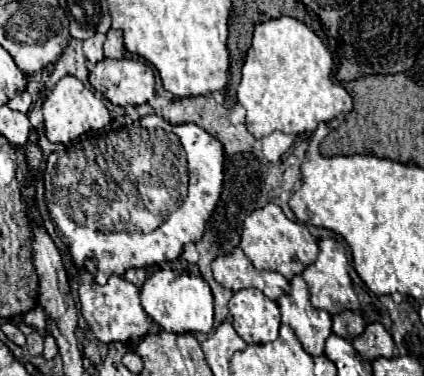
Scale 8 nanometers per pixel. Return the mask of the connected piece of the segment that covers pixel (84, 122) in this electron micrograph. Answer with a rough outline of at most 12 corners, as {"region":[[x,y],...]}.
{"region":[[63,76],[43,100],[45,136],[67,144],[111,122],[101,98]]}

